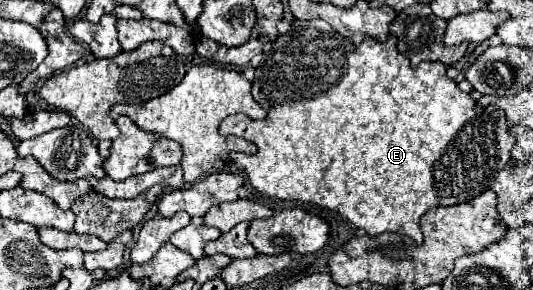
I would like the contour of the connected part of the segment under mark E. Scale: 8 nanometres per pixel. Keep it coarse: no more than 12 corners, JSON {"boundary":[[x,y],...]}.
{"boundary":[[322,19],[218,127],[252,187],[422,241],[516,143],[444,63]]}

